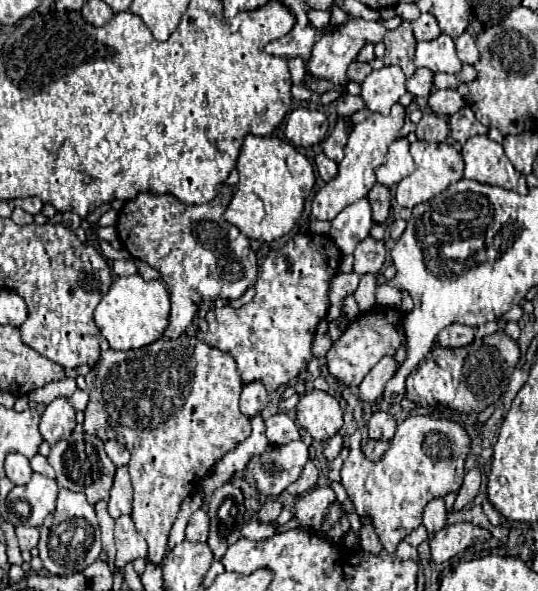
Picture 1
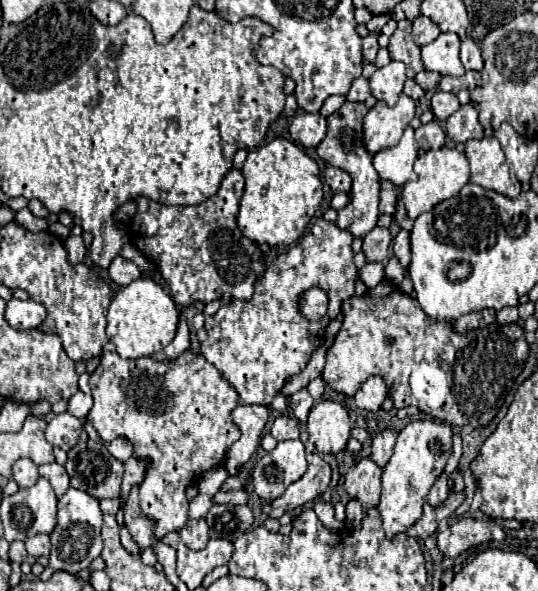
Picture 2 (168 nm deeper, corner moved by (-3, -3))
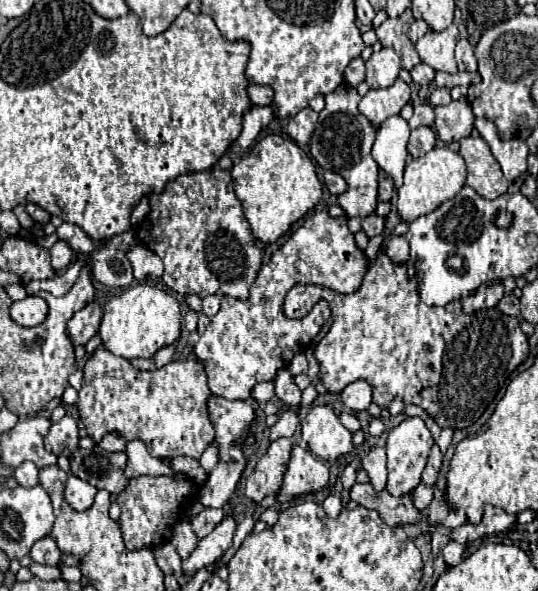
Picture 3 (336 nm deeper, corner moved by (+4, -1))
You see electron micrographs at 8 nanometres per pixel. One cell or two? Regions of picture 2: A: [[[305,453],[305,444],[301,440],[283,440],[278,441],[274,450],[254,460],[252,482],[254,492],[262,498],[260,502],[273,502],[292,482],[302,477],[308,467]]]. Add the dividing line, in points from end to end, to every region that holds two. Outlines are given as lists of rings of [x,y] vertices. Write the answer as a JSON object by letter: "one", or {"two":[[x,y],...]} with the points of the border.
{"A":"one"}

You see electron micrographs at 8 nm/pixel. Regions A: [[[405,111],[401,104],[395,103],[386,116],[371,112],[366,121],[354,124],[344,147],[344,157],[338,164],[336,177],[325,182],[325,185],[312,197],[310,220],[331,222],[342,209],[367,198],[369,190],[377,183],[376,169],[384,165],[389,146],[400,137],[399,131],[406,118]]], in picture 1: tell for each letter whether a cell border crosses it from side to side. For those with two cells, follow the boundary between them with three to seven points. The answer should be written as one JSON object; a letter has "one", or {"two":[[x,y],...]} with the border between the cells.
{"A":"one"}

